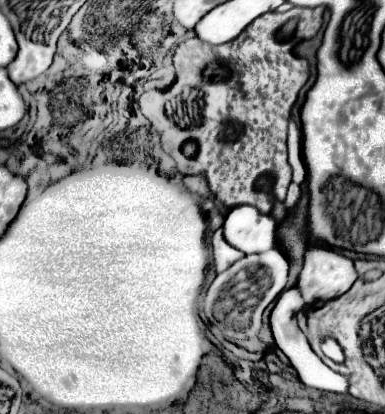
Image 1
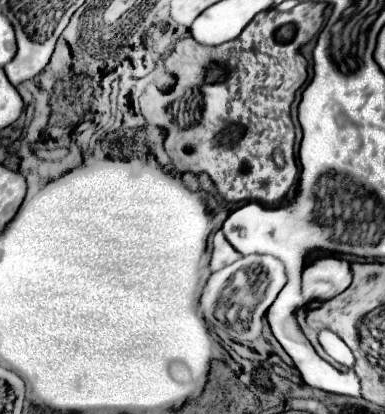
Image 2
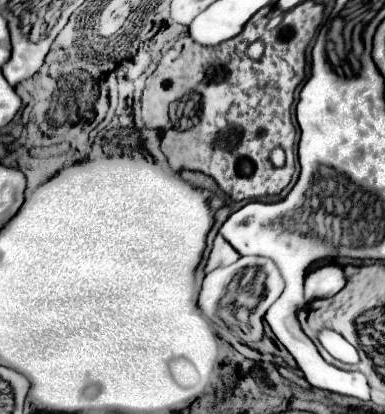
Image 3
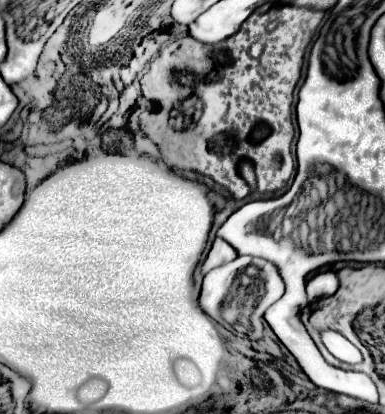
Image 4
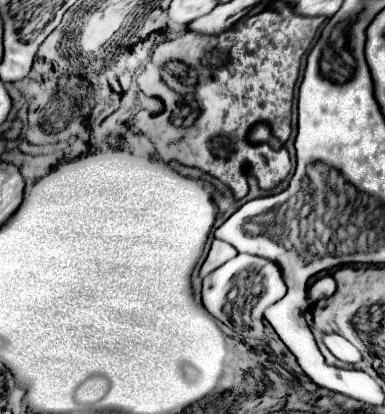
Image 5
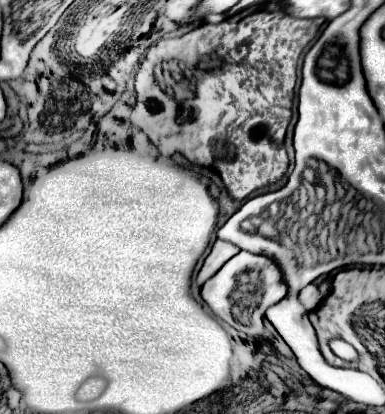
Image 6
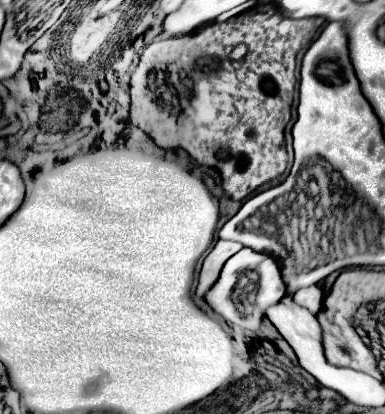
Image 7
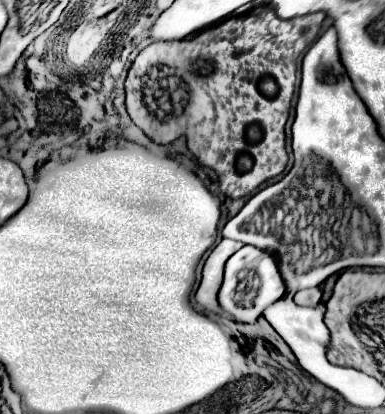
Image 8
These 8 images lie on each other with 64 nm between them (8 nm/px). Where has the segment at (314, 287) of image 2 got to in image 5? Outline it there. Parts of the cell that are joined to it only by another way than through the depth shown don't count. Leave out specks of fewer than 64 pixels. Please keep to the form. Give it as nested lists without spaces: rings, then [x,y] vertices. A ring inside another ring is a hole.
[[[332,276],[318,278],[318,280],[312,284],[312,288],[310,288],[310,292],[312,292],[312,298],[314,298],[314,300],[328,298],[328,296],[332,296],[332,294],[334,294],[334,290],[336,290],[336,282],[334,282],[334,278],[332,278]]]

